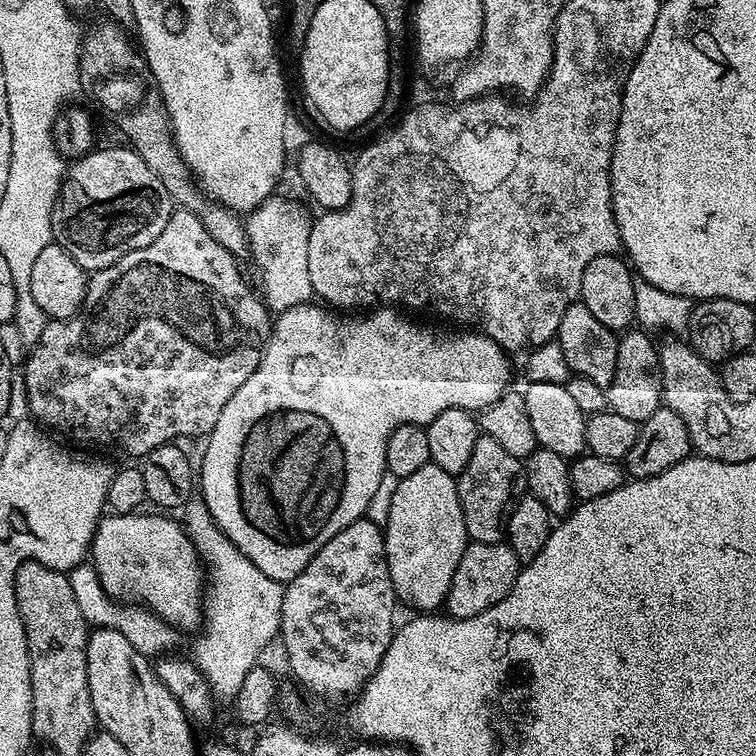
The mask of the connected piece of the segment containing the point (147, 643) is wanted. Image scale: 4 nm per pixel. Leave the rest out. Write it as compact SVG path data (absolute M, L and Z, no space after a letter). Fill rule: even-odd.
M85 562L75 565L67 573L70 582L70 590L74 590L74 599L78 601L78 610L82 610L82 618L93 629L109 628L118 630L134 650L138 650L143 656L149 658L159 657L167 653L176 644L177 629L171 624L166 623L161 616L155 616L151 608L143 606L133 606L130 604L121 604L120 601L112 599L104 593L104 587L100 584L100 579L96 569L91 563Z

